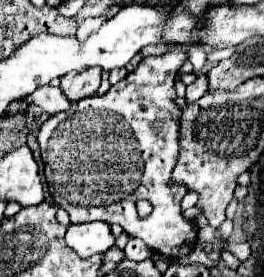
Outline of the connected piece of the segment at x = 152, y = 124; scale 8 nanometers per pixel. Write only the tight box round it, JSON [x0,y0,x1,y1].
[38,45,196,257]

